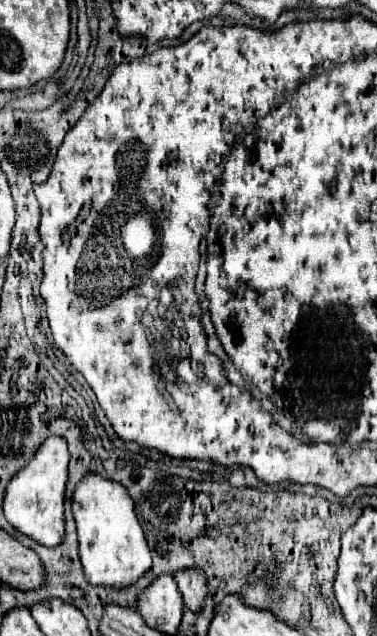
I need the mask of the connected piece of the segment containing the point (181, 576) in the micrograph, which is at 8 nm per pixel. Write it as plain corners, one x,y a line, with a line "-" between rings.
184,568
180,572
174,572
174,580
180,588
180,594
184,594
184,604
192,612
200,612
204,596
206,596
206,576
200,568

